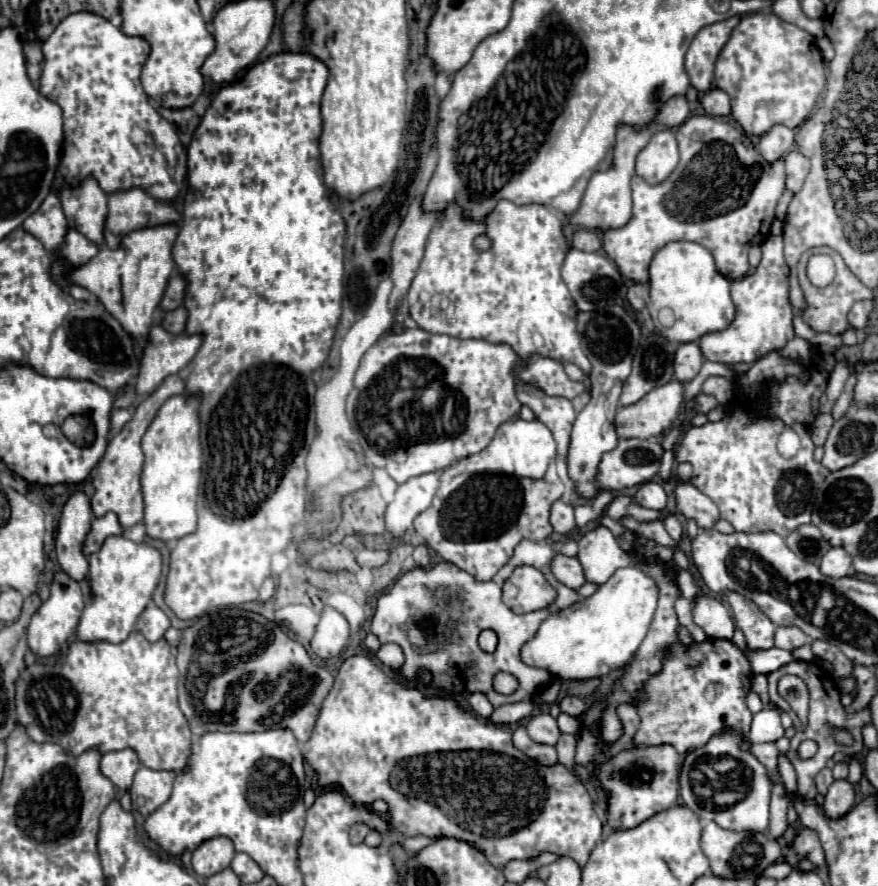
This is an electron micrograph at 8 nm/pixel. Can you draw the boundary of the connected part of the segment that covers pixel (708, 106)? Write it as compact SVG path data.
M713 88L713 90L705 92L703 98L701 98L701 104L707 110L707 114L711 114L711 116L727 116L727 114L731 114L729 96L719 88Z

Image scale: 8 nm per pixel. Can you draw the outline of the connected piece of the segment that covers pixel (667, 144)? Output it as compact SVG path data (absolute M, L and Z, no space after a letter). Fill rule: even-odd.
M659 130L637 156L637 176L647 184L661 184L679 164L679 150L673 130Z

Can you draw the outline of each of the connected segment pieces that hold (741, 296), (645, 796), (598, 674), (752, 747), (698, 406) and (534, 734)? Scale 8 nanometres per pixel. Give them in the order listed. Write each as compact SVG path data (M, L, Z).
M769 236L763 244L763 258L761 264L755 268L753 274L733 280L731 282L731 300L735 304L735 320L727 330L719 334L705 334L699 340L699 348L703 356L711 362L723 364L739 364L739 362L755 362L757 358L765 356L771 350L779 350L785 346L789 338L793 338L793 310L789 304L789 268L783 260L783 238Z
M649 746L643 750L635 748L631 752L617 754L603 766L597 766L595 776L611 794L607 810L609 824L615 830L635 828L651 816L673 808L679 794L679 768L681 756L675 752L673 746Z
M635 566L619 568L595 594L543 620L537 634L523 644L521 660L527 666L547 670L559 680L603 678L633 658L649 630L655 608L655 580Z
M743 740L741 742L741 748L747 750L747 752L751 752L751 754L755 754L757 760L767 770L775 770L777 768L777 756L779 756L779 752L777 752L777 748L775 748L773 742L769 742L769 744L753 744L749 740Z
M699 394L697 396L697 402L695 402L695 412L703 412L703 414L707 414L711 408L715 408L717 406L717 402L715 402L715 398L711 398L711 396L707 396L707 394Z
M541 712L537 716L533 716L529 722L527 722L527 734L533 742L537 744L549 744L549 746L555 746L561 732L557 728L557 722L555 718L551 718L547 712Z

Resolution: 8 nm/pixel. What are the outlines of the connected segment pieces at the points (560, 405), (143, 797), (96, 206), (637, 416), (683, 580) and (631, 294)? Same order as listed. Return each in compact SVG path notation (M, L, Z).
M523 384L517 386L517 392L521 404L529 406L535 412L535 418L541 420L551 430L557 444L557 458L567 462L569 436L571 436L571 426L575 422L575 410L564 410L566 403L570 401L562 397L547 396L541 390Z
M141 766L135 772L133 784L129 788L129 794L133 800L133 810L143 816L149 816L163 802L167 802L167 798L171 796L173 778L175 778L175 772L165 772L165 770L153 772L153 770Z
M83 178L77 186L63 188L59 200L69 226L95 244L103 246L103 218L107 216L107 194L95 178Z
M667 382L639 402L623 406L615 416L615 430L619 438L657 438L677 418L677 410L683 400L683 384Z
M681 570L681 572L679 572L677 584L679 584L683 596L685 596L689 602L695 602L695 600L697 600L699 588L697 588L697 584L695 584L695 580L693 580L693 576L691 576L689 570Z
M633 284L627 292L627 300L635 310L643 310L647 298L649 298L649 286L647 284Z

